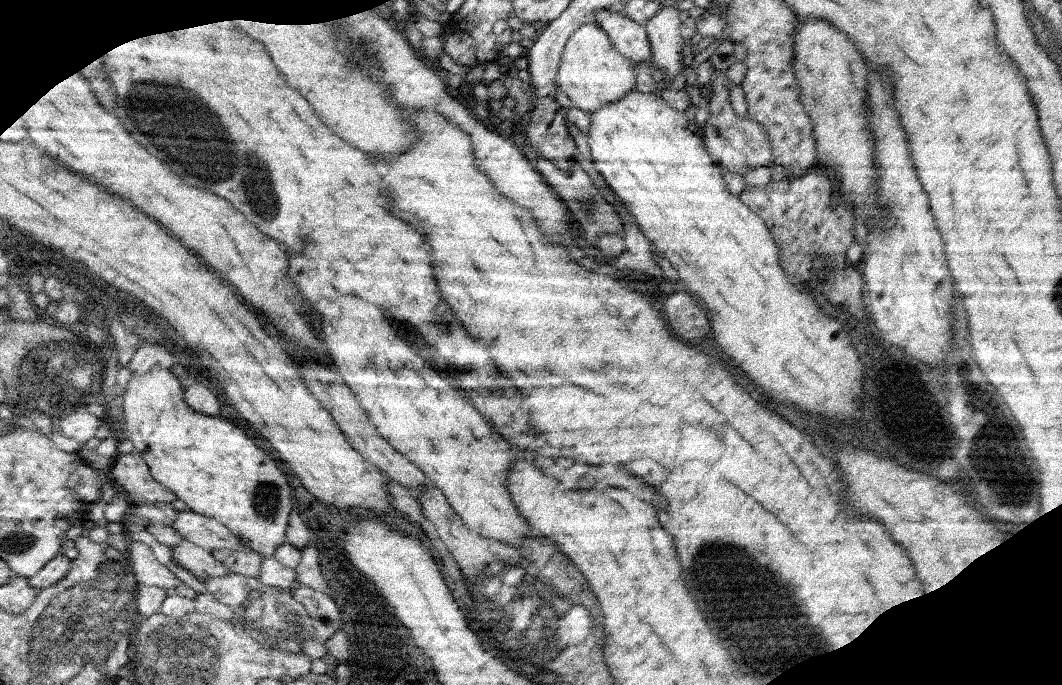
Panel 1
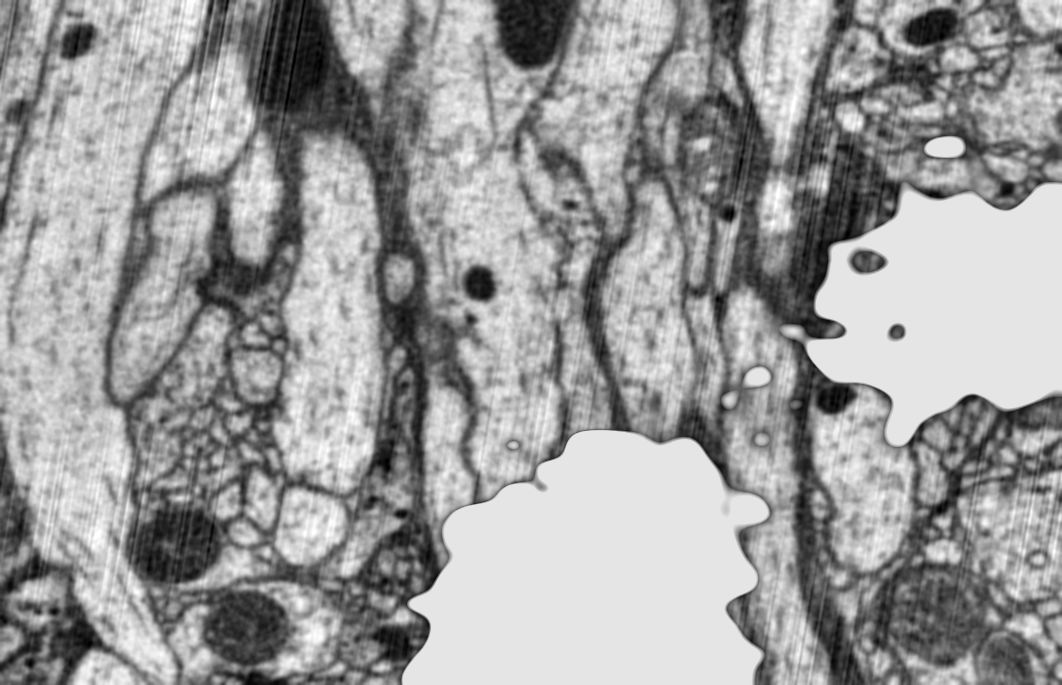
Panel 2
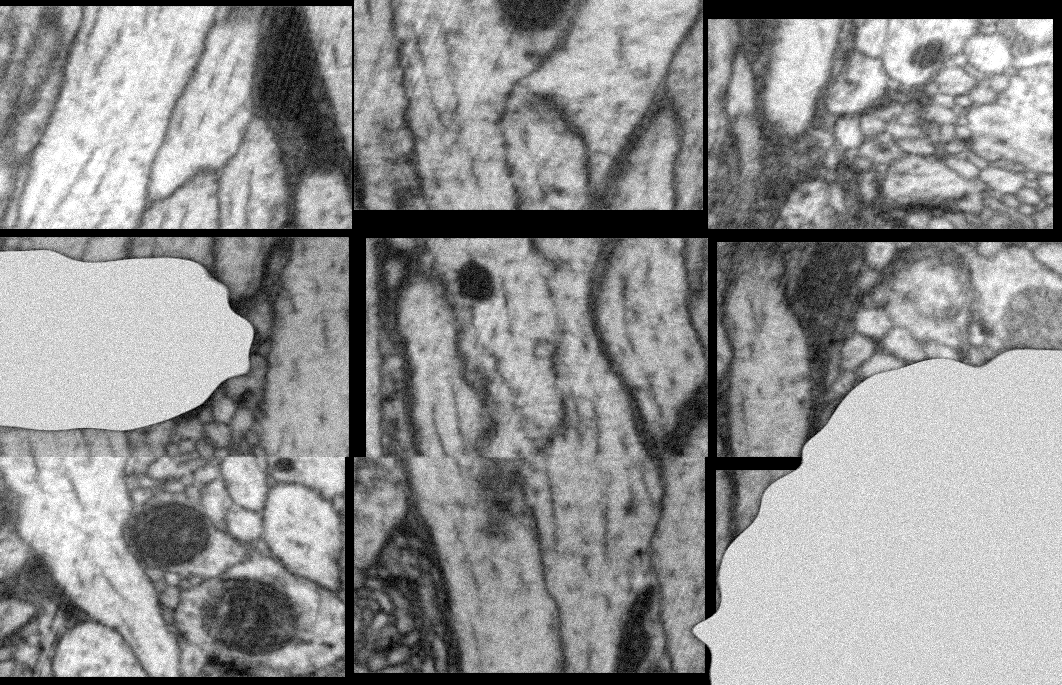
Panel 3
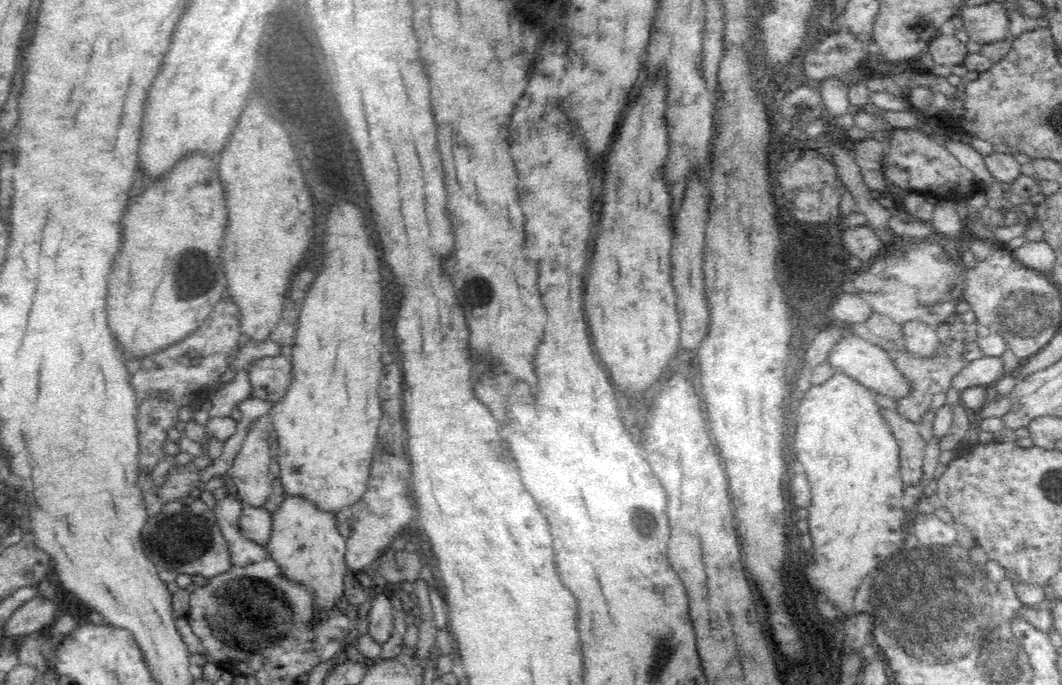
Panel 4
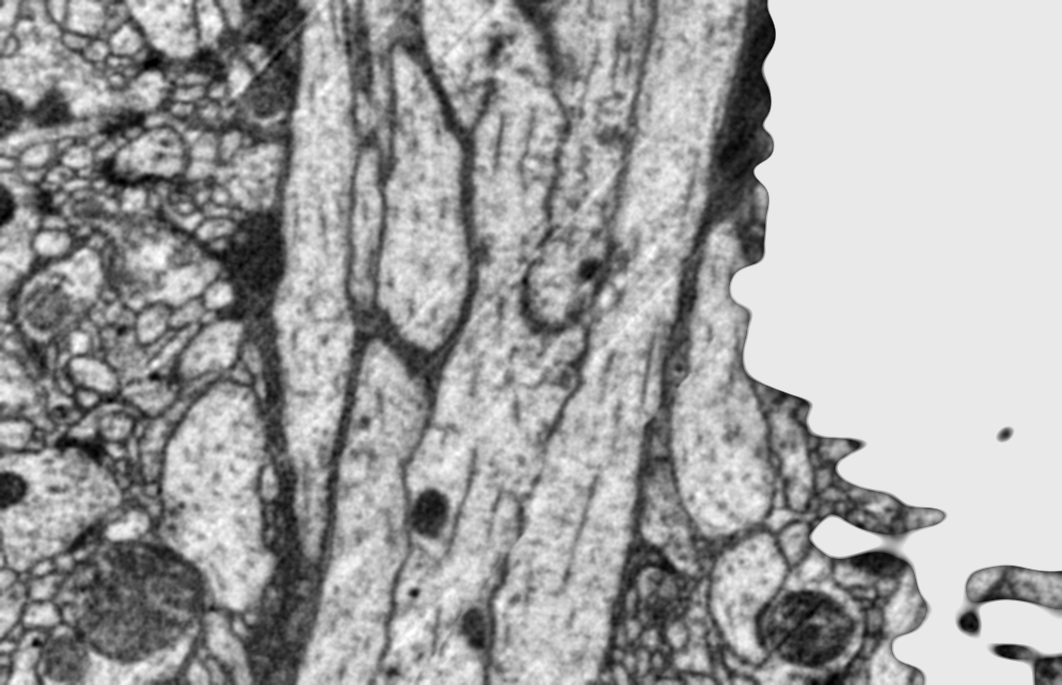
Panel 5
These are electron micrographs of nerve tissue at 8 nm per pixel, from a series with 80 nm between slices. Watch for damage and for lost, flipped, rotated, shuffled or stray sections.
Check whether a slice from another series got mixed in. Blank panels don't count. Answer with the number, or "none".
none

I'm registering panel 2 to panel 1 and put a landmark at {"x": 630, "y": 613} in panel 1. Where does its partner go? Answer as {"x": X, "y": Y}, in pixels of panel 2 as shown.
{"x": 624, "y": 74}

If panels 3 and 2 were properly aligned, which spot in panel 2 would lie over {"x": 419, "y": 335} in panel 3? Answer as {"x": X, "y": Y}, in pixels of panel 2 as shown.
{"x": 423, "y": 341}

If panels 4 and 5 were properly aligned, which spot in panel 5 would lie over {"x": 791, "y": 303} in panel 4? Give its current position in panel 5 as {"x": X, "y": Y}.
{"x": 269, "y": 291}

